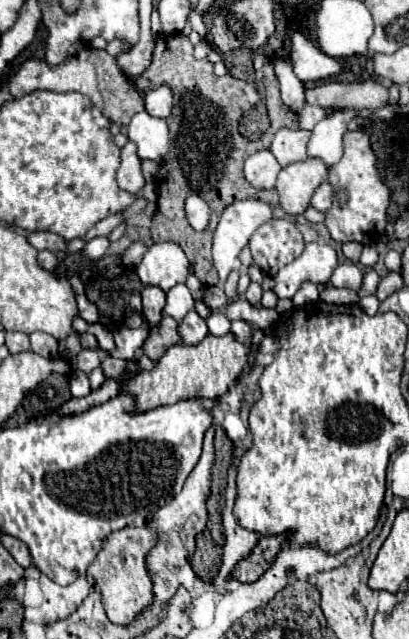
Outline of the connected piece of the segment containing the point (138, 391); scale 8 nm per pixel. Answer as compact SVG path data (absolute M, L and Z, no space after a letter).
M230 333L224 337L208 335L200 345L178 343L170 347L152 371L138 369L134 377L122 383L120 395L132 395L136 411L150 411L164 405L174 405L182 399L216 399L228 391L234 379L240 377L244 367L250 367L250 345L238 343Z

